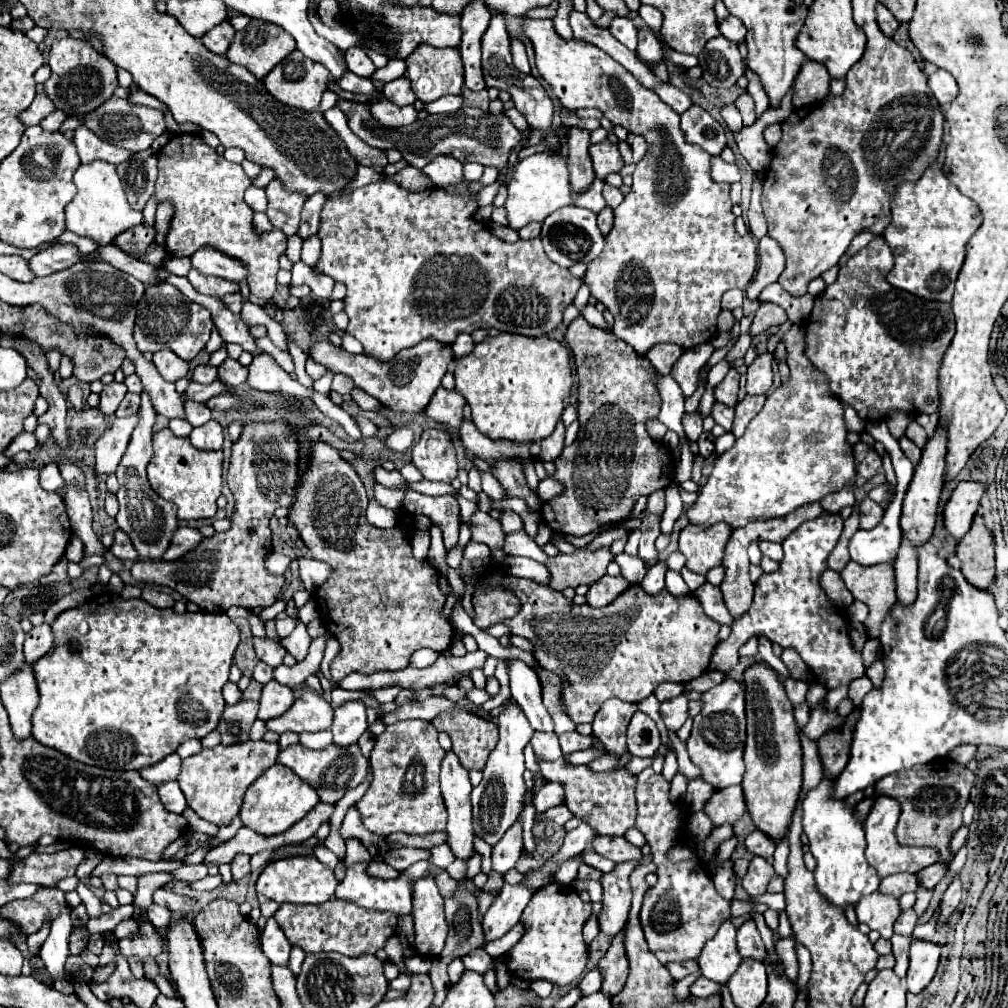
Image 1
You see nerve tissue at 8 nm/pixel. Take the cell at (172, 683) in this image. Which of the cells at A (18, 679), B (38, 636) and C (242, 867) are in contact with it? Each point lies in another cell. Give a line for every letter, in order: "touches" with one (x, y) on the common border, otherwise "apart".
A: touches (38, 699)
B: touches (50, 648)
C: apart

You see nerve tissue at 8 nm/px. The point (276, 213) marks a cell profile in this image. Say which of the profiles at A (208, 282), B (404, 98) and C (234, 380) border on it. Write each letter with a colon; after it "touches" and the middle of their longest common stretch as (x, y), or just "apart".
A: apart
B: apart
C: apart

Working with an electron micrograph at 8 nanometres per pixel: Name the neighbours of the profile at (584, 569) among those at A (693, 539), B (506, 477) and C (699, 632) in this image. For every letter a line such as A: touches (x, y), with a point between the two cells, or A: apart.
A: apart
B: apart
C: touches (554, 589)

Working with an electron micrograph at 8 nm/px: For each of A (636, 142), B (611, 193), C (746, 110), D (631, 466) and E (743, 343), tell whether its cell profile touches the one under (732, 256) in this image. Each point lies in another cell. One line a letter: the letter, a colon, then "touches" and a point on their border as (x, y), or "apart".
A: touches (642, 137)
B: touches (619, 203)
C: apart
D: touches (626, 343)
E: apart

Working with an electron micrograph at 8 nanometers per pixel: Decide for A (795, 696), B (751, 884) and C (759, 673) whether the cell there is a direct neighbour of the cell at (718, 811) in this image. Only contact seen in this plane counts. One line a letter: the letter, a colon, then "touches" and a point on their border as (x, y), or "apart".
A: apart
B: apart
C: touches (744, 800)

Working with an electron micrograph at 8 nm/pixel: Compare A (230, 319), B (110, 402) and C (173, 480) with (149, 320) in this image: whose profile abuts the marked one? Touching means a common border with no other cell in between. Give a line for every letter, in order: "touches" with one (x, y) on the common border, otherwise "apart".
A: touches (192, 301)
B: apart
C: apart

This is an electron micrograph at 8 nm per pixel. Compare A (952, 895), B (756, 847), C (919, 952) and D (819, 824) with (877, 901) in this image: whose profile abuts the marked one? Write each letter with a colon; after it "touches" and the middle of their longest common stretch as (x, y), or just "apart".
A: apart
B: apart
C: apart
D: touches (864, 896)

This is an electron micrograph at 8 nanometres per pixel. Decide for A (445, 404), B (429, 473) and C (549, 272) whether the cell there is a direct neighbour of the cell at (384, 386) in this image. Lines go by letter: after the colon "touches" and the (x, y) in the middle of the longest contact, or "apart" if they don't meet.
A: touches (431, 397)
B: apart
C: touches (406, 347)

